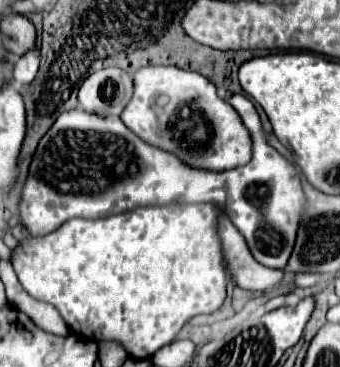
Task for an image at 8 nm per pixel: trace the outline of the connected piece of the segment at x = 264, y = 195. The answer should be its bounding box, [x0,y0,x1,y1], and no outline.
[20,94,306,268]

